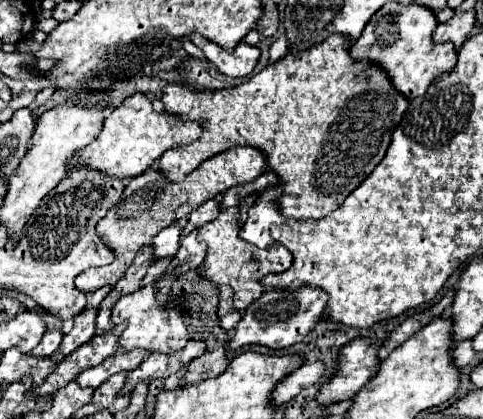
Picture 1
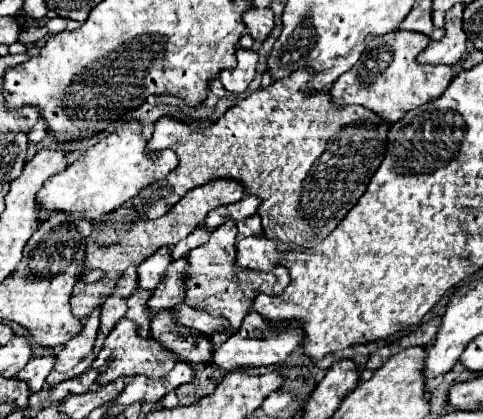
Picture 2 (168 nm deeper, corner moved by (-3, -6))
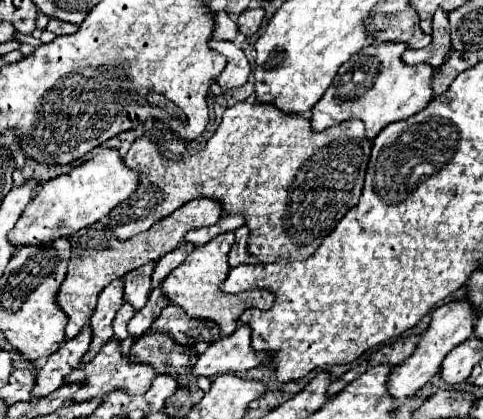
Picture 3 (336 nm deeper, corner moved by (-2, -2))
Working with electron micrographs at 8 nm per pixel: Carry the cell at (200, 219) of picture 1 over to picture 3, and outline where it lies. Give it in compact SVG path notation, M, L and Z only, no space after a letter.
M179 245L175 251L171 251L171 255L163 255L163 259L157 261L157 267L153 271L153 287L157 287L183 259L187 257L187 245Z

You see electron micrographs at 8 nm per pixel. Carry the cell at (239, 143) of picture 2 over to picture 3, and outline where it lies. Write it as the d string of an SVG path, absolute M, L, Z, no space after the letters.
M241 101L223 113L215 135L195 155L163 157L155 137L145 135L133 141L125 163L141 173L141 181L137 191L109 213L107 223L119 239L129 239L147 231L153 223L195 197L215 197L223 203L225 213L245 215L245 225L251 231L249 253L257 255L261 263L273 263L279 261L279 257L289 261L307 259L335 229L341 217L359 203L371 149L373 141L367 139L365 125L359 119L343 121L325 131L313 131L311 119L299 113L283 113L273 103Z

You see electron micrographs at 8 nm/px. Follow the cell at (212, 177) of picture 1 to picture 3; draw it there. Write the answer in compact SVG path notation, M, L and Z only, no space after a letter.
M197 197L193 201L187 201L183 207L175 209L173 215L167 215L163 219L159 219L149 231L143 231L127 241L121 241L113 235L111 227L107 227L107 223L99 221L95 225L85 227L83 231L77 231L71 237L71 247L73 247L73 255L71 255L71 263L69 263L69 271L67 277L63 281L63 287L57 295L57 303L59 307L67 313L69 323L67 323L67 339L75 337L83 325L89 323L95 307L97 307L97 297L99 293L117 277L123 277L125 273L141 267L147 261L157 261L161 259L165 253L173 251L175 247L179 247L183 243L183 237L189 229L195 227L203 227L203 225L215 225L223 215L223 207L221 201L215 201L211 197Z

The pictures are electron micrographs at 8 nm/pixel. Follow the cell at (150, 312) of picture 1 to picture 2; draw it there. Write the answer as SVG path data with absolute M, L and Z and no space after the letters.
M126 317L120 319L118 325L110 331L110 335L104 341L104 351L102 353L106 355L104 359L108 361L108 367L96 379L96 383L100 383L100 385L112 383L112 381L116 381L120 377L134 377L134 375L160 379L176 365L176 357L170 351L166 351L158 341L154 341L150 337L146 337L146 339L138 337L134 321L130 321Z

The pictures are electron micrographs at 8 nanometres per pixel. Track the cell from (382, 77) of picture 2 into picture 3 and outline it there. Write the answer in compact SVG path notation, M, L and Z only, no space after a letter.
M373 41L359 55L351 57L333 79L331 87L311 109L313 129L327 129L335 123L347 119L361 119L367 127L367 137L373 139L377 133L393 121L407 119L415 111L423 109L433 97L433 73L431 65L407 65L401 61L401 53L407 49L407 43L377 43Z

